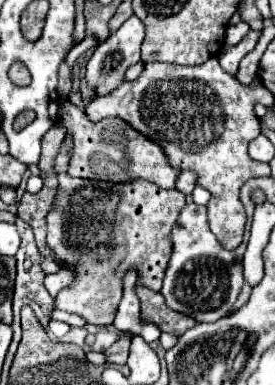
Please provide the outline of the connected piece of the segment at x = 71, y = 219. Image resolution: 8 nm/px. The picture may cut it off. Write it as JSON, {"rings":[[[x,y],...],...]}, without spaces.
{"rings":[[[60,173],[58,181],[56,201],[46,217],[48,245],[54,249],[58,261],[78,265],[74,271],[82,273],[82,285],[76,281],[62,289],[56,297],[56,309],[76,313],[92,325],[108,327],[114,321],[122,297],[120,277],[130,265],[138,269],[144,287],[160,291],[172,253],[170,231],[176,225],[178,213],[184,209],[184,193],[160,189],[142,179],[110,183],[74,179],[68,173]]]}

